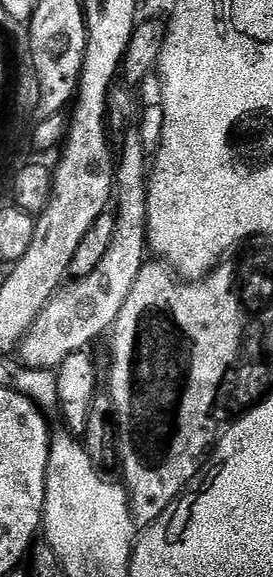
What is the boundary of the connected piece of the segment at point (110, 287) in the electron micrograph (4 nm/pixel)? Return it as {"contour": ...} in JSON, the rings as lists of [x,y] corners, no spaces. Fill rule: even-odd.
{"contour":[[[124,150],[121,154],[119,152],[118,165],[114,170],[114,217],[116,227],[114,228],[114,236],[110,240],[110,248],[106,248],[106,256],[102,256],[102,260],[98,260],[98,264],[92,272],[61,285],[60,289],[53,294],[52,298],[42,308],[32,327],[28,329],[27,334],[18,343],[18,351],[20,350],[18,358],[23,365],[35,370],[56,370],[71,353],[87,351],[95,338],[100,338],[103,334],[105,337],[111,331],[112,325],[116,323],[118,312],[138,276],[140,267],[146,261],[146,243],[148,241],[148,184],[146,173],[149,168],[149,155],[147,158],[142,151]]]}

